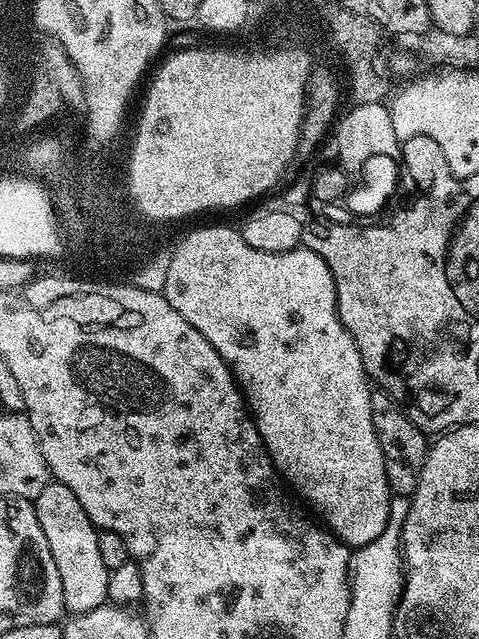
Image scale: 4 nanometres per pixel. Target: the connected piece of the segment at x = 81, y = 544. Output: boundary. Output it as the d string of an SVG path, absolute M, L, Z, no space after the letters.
M51 479L44 491L40 491L40 495L33 498L33 503L36 519L40 519L44 539L48 539L52 560L56 563L56 571L60 575L63 610L67 614L77 615L96 611L96 607L107 604L111 570L104 567L98 542L99 530L94 528L92 519L88 519L88 511L80 507L80 499L76 499L76 495L72 495L71 489L64 487L64 483Z

